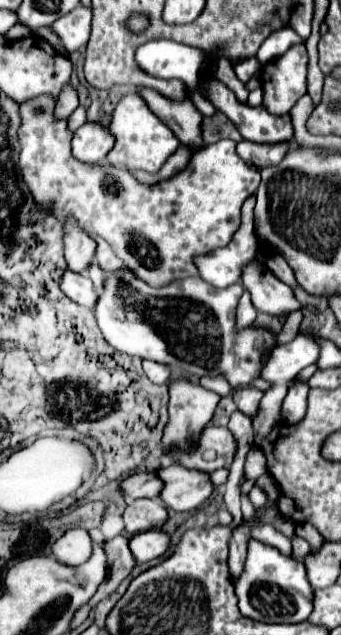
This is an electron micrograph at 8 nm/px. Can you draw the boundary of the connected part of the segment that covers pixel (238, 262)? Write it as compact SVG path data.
M255 195L245 201L241 227L227 247L215 249L193 259L203 281L221 287L241 281L243 265L255 259L257 253L257 237L253 235L253 203L256 203Z

